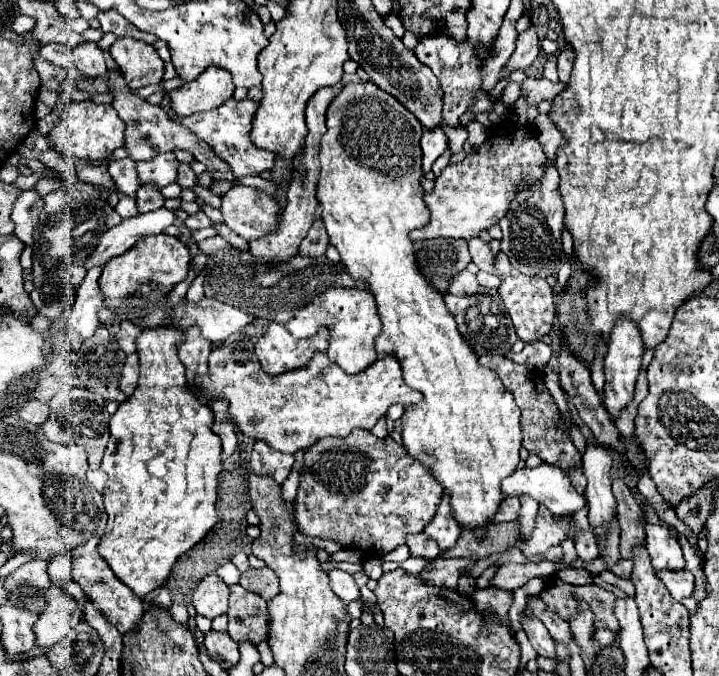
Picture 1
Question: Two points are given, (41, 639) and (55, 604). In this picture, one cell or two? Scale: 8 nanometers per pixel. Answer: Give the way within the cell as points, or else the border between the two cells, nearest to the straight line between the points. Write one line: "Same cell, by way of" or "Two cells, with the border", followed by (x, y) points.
Same cell, by way of (47, 622)

